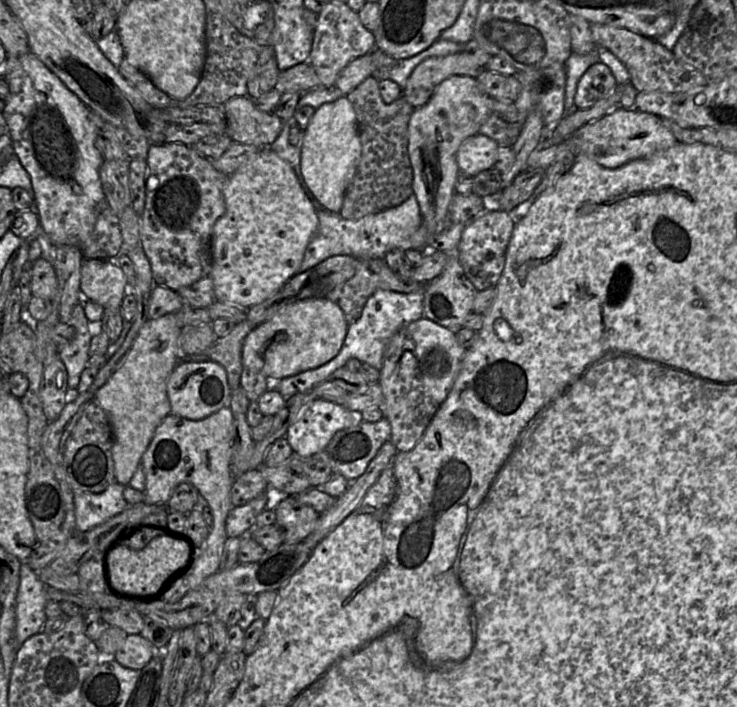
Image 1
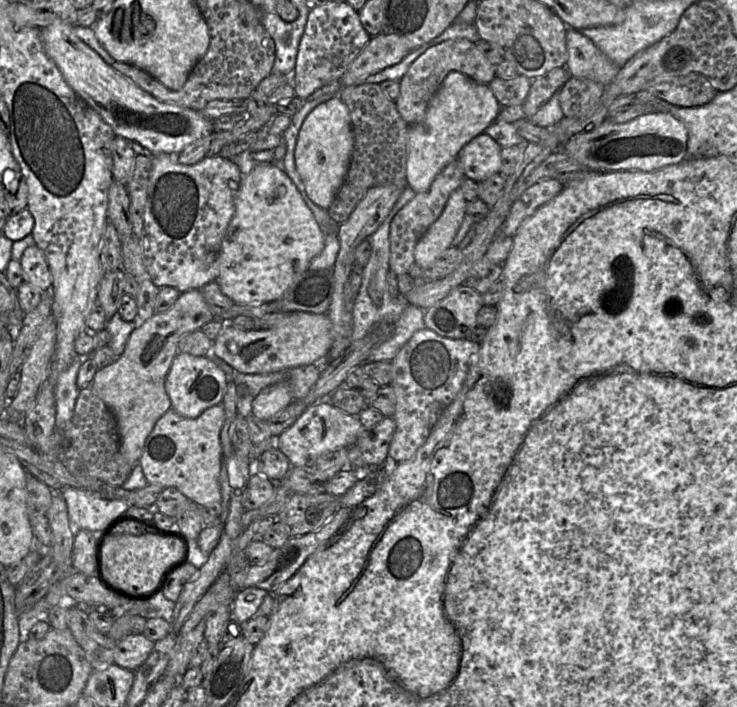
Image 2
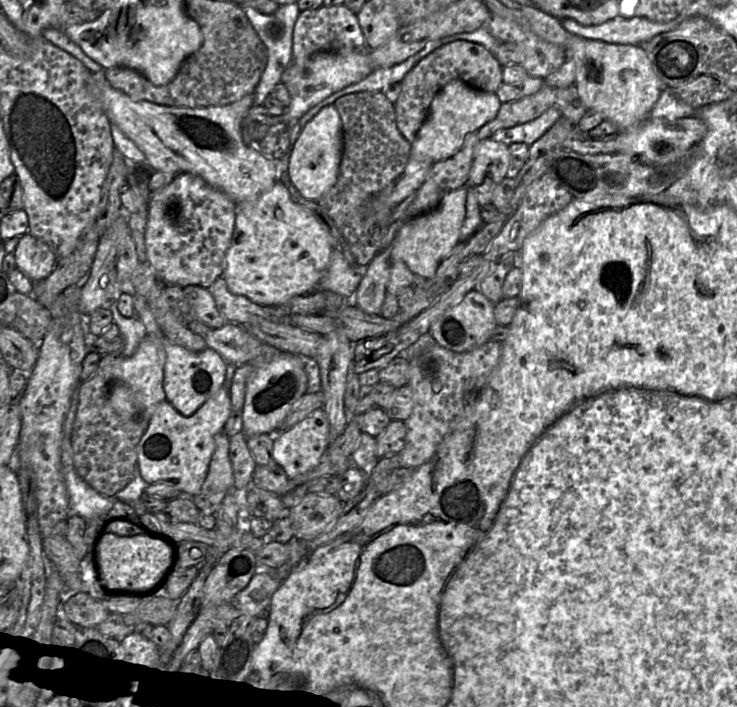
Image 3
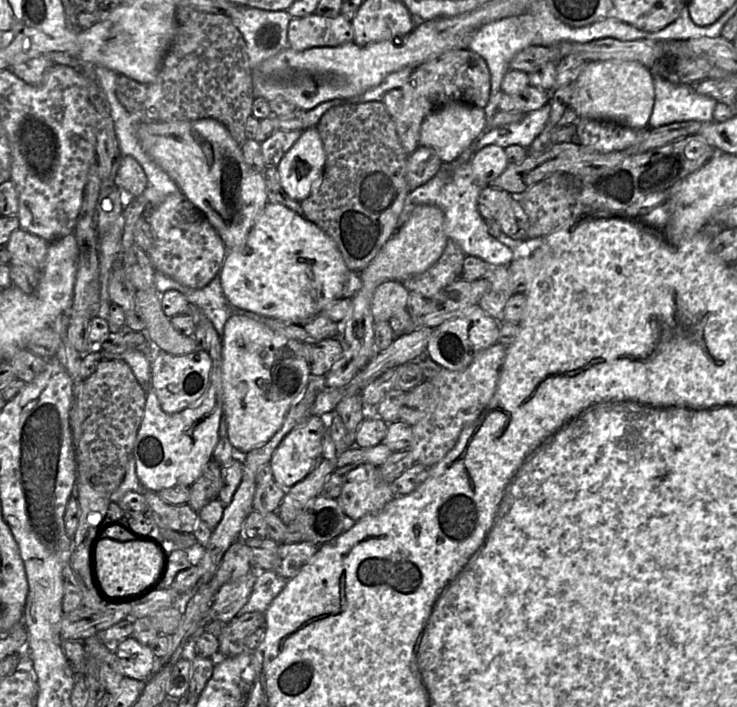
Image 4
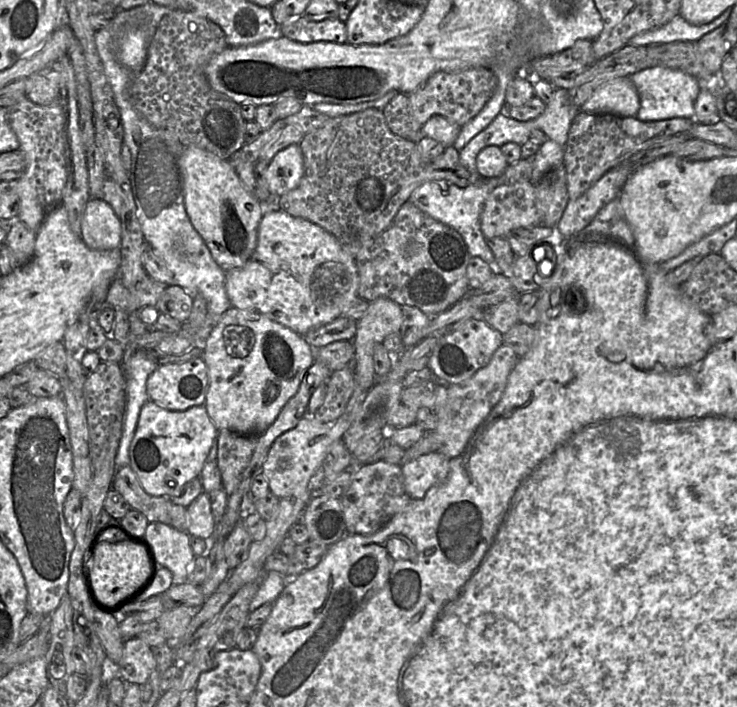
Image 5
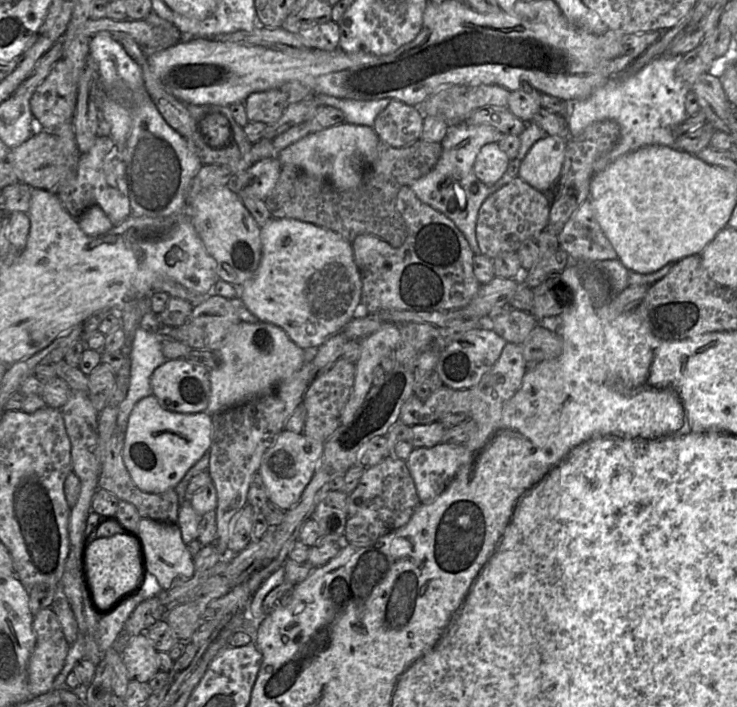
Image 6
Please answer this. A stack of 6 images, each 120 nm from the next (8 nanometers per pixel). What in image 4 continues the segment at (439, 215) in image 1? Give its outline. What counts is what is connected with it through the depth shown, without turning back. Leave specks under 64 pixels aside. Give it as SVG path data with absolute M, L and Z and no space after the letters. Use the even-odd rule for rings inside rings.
M452 102L426 116L420 128L419 145L433 149L443 163L449 163L454 161L465 149L475 145L485 127L484 108Z

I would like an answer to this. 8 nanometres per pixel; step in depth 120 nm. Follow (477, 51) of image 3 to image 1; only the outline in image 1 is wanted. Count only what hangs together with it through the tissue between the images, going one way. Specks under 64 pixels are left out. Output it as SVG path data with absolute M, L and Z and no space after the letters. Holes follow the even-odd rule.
M464 51L429 57L412 71L402 96L416 109L429 101L438 85L446 78L452 75L477 78L485 69L474 63Z

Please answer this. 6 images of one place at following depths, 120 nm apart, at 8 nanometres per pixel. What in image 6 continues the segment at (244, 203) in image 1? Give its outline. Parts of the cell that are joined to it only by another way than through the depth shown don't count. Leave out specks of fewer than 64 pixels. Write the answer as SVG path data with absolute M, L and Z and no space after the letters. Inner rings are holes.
M274 218L260 229L262 255L253 275L240 287L238 297L259 321L283 329L300 348L311 352L342 329L362 308L362 279L351 243L334 231L295 219Z

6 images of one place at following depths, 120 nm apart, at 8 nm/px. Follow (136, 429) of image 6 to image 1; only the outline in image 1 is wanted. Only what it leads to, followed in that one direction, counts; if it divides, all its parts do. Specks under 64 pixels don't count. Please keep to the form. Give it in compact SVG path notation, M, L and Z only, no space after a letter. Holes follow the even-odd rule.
M223 407L201 420L189 420L169 414L156 428L142 456L146 477L145 502L166 505L176 487L182 483L192 484L199 492L202 502L213 511L213 524L205 543L198 547L196 559L186 575L189 588L196 588L202 581L219 571L224 543L228 538L226 519L234 507L230 492L234 477L232 456L235 442L235 425L232 411Z

